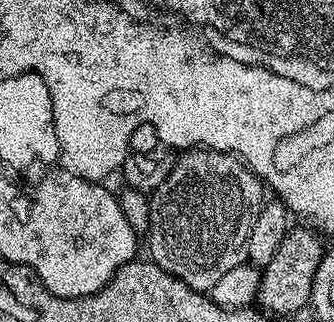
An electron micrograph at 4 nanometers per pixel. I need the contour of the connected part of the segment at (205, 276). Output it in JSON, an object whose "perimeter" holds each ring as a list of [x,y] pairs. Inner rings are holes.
{"perimeter":[[[187,149],[180,155],[183,156],[172,162],[169,177],[165,177],[163,184],[149,199],[150,258],[165,273],[185,281],[185,285],[189,285],[194,291],[207,293],[213,285],[217,285],[217,281],[221,281],[221,277],[225,277],[225,273],[229,273],[229,269],[237,269],[237,265],[241,265],[248,258],[250,234],[253,233],[258,214],[265,206],[265,184],[258,175],[248,169],[238,155],[206,149]]]}

